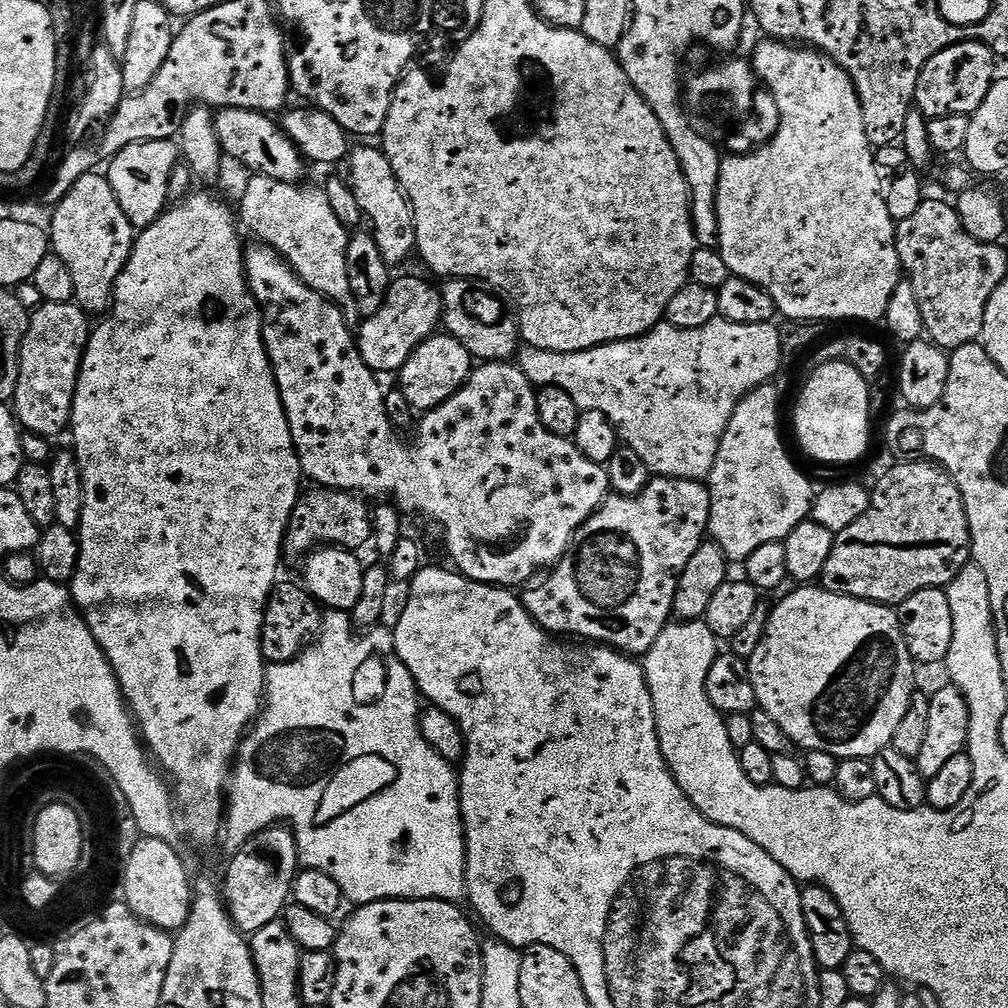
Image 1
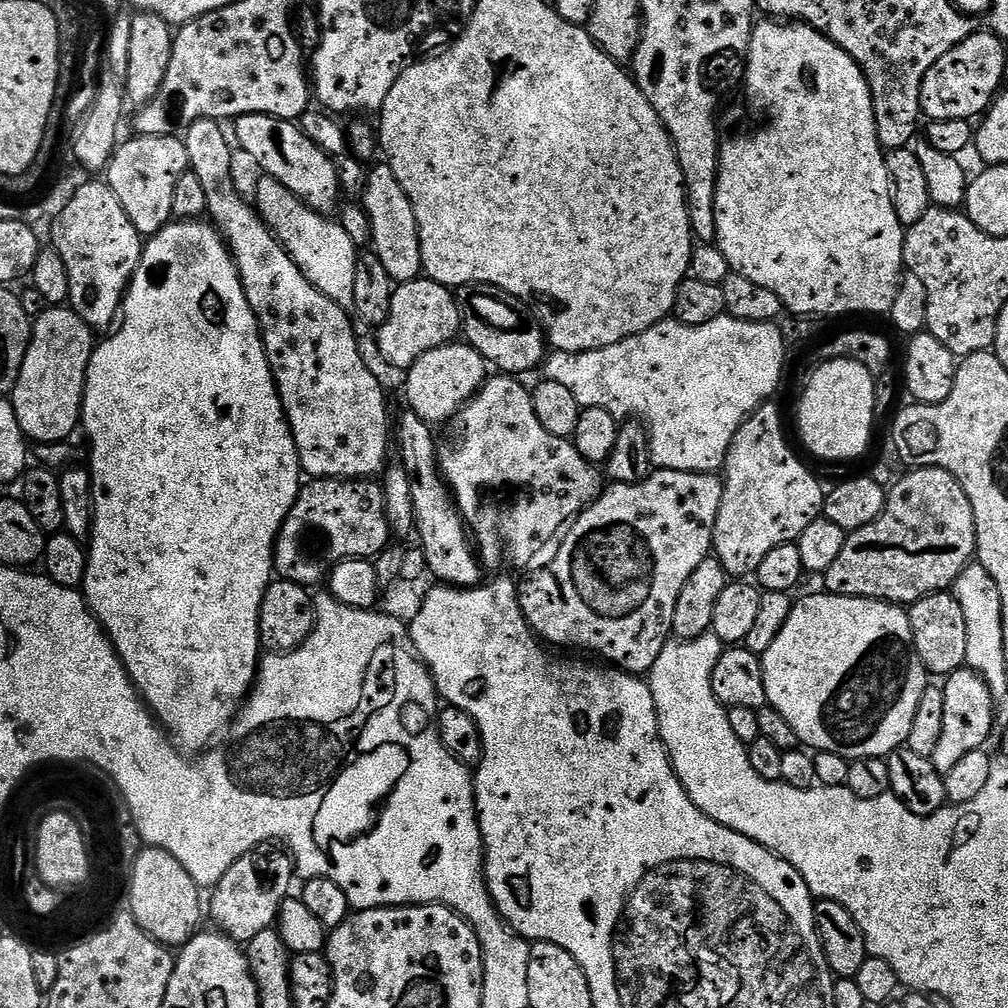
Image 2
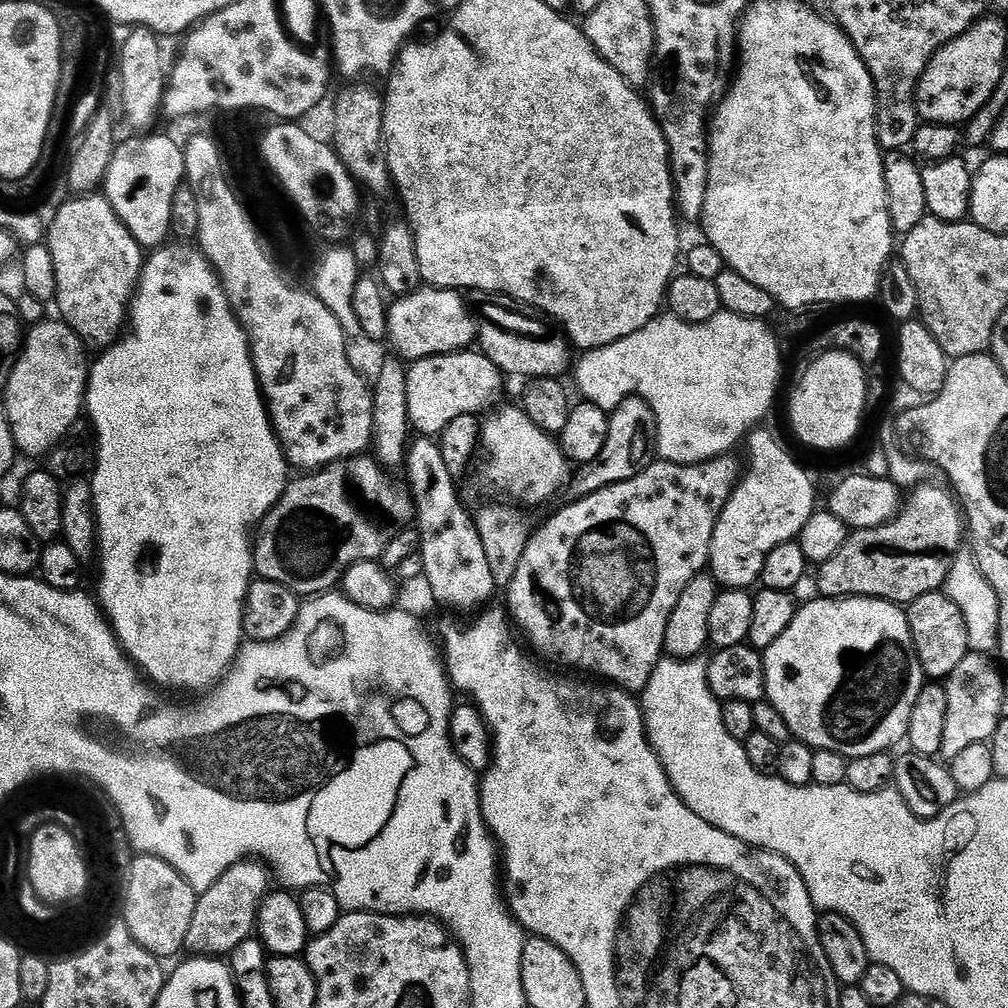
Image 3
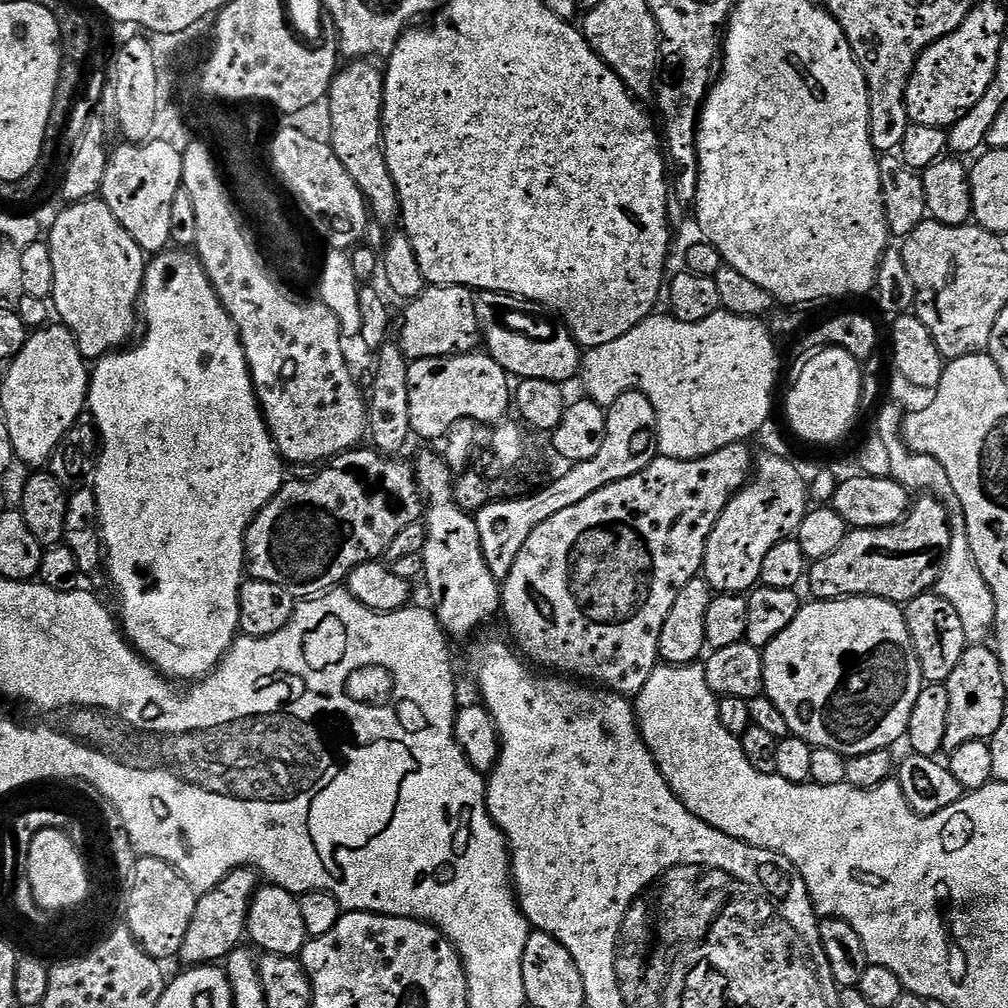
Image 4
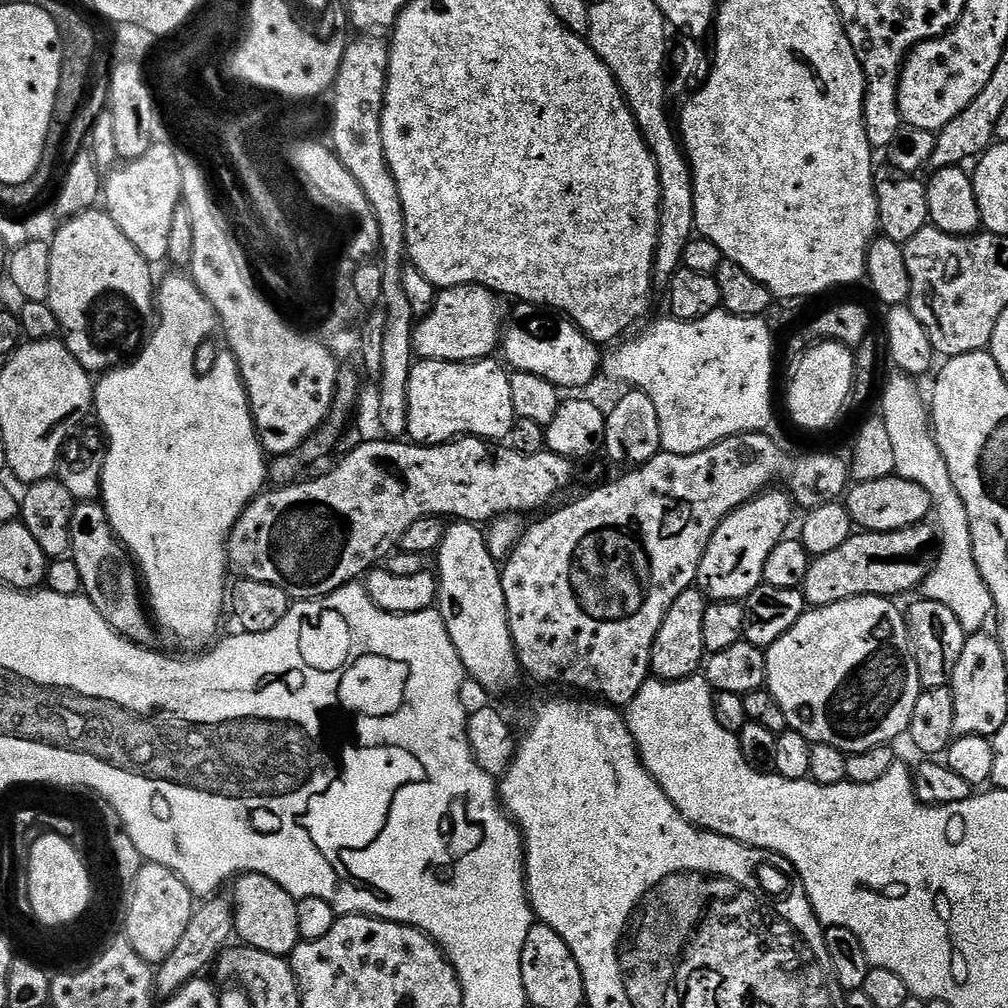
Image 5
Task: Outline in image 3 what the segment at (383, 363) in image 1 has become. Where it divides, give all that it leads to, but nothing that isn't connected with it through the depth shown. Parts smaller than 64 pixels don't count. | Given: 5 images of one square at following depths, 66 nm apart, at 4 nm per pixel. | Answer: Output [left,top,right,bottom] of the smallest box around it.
[386,286,476,362]

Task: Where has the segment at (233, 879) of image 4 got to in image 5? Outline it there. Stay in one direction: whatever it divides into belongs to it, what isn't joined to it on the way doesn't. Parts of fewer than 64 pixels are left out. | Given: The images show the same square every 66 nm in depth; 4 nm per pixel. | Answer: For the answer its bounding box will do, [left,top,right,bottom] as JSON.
[155,898,236,998]

